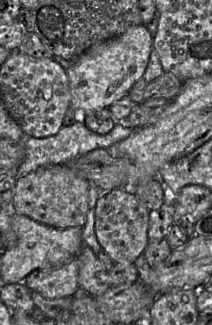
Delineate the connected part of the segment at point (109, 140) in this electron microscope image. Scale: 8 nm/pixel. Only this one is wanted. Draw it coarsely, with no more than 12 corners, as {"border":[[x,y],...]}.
{"border":[[75,122],[44,138],[24,137],[16,177],[108,149],[134,129],[117,122],[107,134]]}

